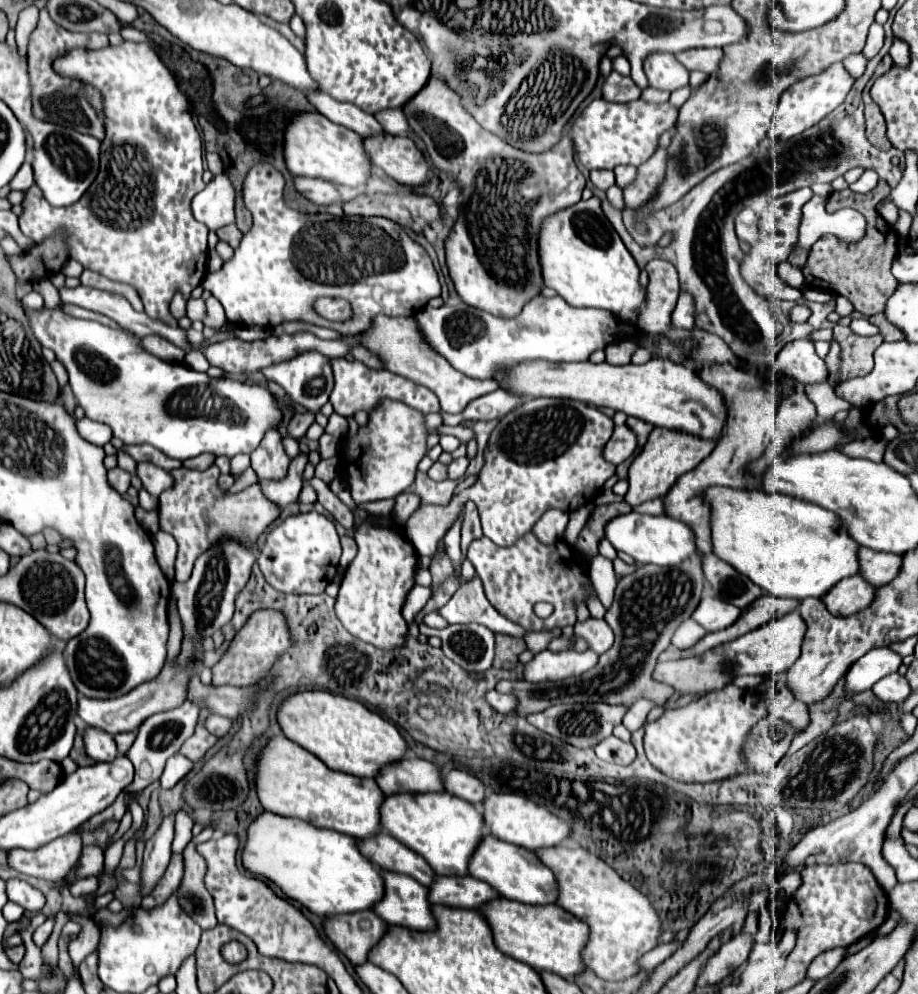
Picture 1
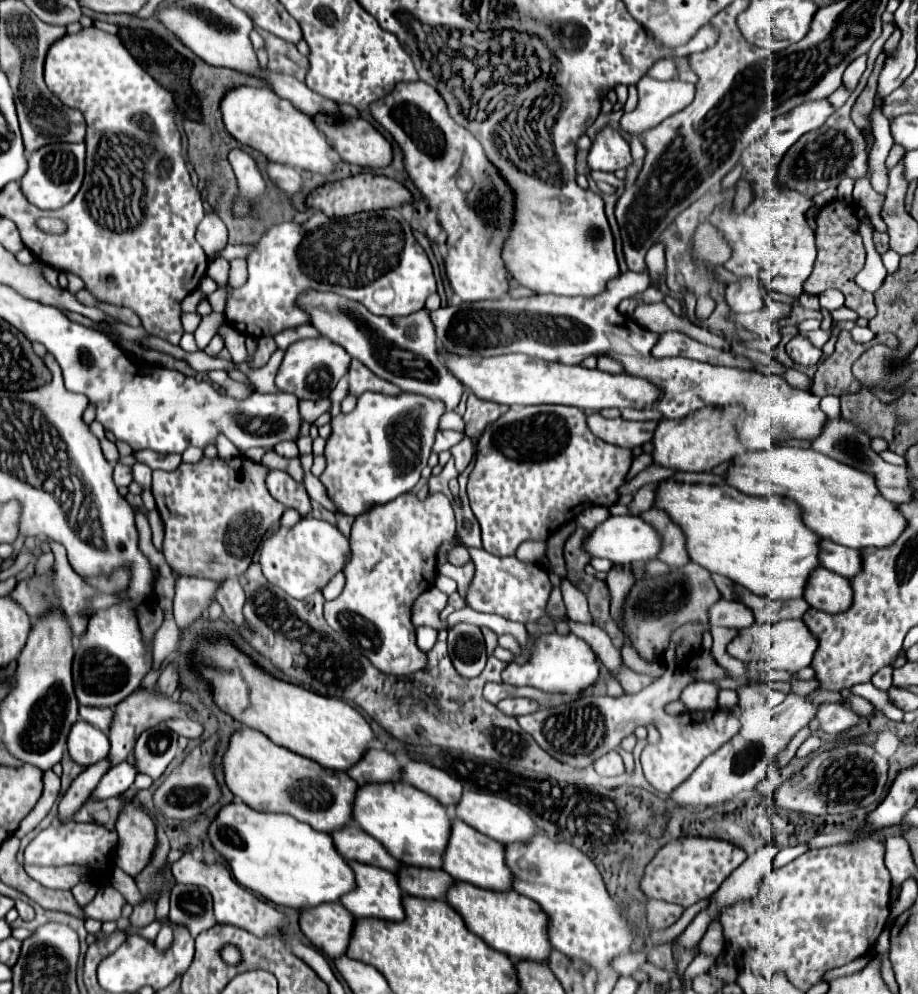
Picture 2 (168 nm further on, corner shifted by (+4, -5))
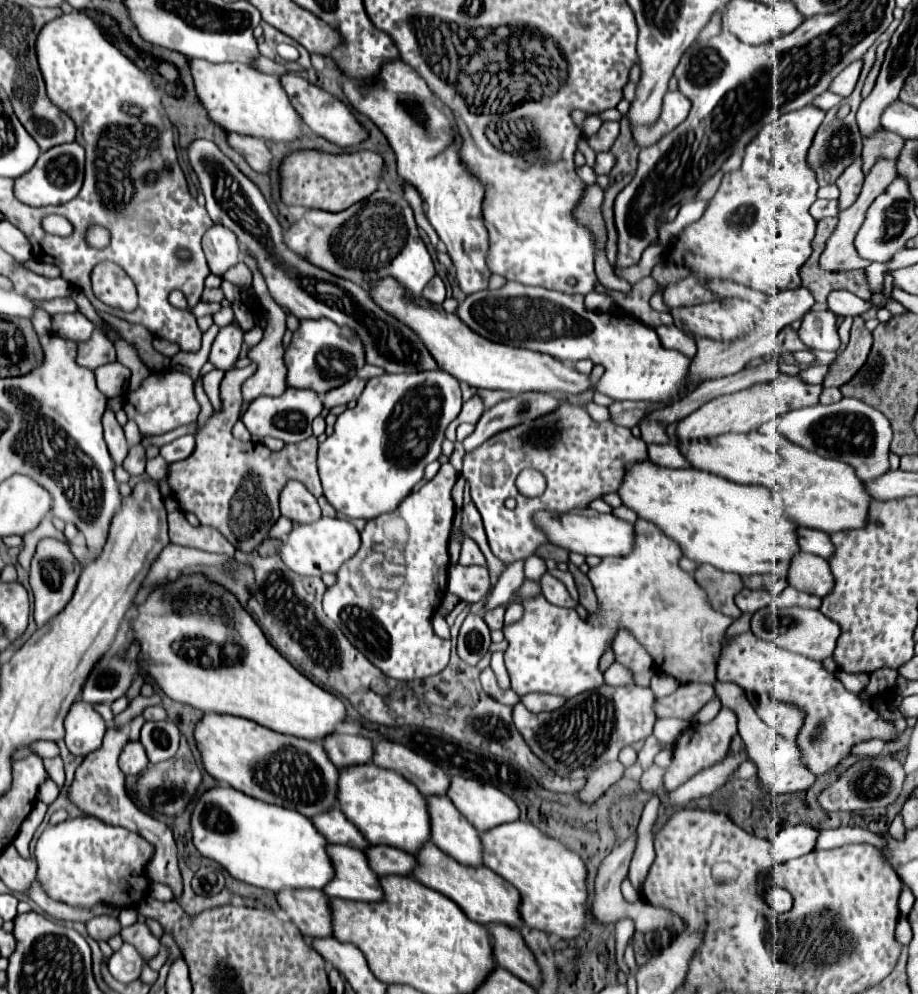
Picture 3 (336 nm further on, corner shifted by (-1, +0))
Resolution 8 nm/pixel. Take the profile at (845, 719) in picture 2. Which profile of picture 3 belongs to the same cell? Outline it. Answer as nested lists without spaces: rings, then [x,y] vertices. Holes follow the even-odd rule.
[[[749,631],[733,637],[723,649],[717,665],[717,681],[733,681],[745,691],[769,693],[779,703],[803,707],[807,719],[797,743],[803,749],[805,763],[815,775],[833,769],[855,743],[869,739],[895,739],[893,725],[883,721],[869,705],[863,705],[859,695],[849,693],[839,679],[823,669],[819,661],[779,649],[775,643],[761,641]]]

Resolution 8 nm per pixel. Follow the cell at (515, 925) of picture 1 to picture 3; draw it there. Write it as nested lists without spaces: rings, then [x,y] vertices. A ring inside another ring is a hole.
[[[425,843],[425,849],[421,849],[421,853],[417,855],[417,861],[419,861],[419,869],[415,869],[413,873],[415,879],[419,879],[419,883],[423,883],[425,887],[431,887],[443,893],[445,897],[449,897],[451,901],[455,901],[471,921],[481,925],[503,923],[513,929],[519,929],[523,925],[521,913],[519,913],[521,893],[513,885],[509,885],[503,877],[493,873],[491,869],[465,867],[457,863],[455,859],[451,859],[449,855],[445,855],[443,851],[435,849],[433,843]]]

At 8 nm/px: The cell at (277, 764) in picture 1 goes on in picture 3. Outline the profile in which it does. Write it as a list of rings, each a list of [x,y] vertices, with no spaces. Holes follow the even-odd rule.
[[[207,713],[199,721],[195,739],[207,773],[249,797],[299,811],[309,819],[337,803],[339,769],[315,741],[281,735],[255,721],[217,713]]]

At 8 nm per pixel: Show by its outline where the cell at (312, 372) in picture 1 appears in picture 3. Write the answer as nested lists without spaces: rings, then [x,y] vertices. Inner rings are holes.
[[[307,319],[301,321],[299,329],[293,333],[293,341],[285,351],[285,367],[287,367],[287,387],[313,389],[323,395],[329,389],[343,385],[355,377],[355,373],[363,367],[365,353],[359,337],[349,327],[339,327],[327,319]]]

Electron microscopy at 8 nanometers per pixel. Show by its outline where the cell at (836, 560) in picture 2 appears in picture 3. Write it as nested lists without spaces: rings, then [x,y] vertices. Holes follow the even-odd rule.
[[[799,527],[799,547],[805,553],[819,555],[829,561],[831,553],[835,553],[835,545],[831,545],[831,539],[827,533],[817,531],[817,529],[803,529]]]

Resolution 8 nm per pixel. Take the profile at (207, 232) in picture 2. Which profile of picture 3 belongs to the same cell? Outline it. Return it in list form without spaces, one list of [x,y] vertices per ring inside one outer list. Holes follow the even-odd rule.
[[[213,225],[203,235],[203,251],[211,273],[223,275],[229,267],[239,263],[239,241],[235,233],[223,225]]]

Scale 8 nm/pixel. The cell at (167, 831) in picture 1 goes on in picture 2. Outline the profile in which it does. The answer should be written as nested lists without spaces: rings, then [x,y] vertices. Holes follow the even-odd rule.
[[[146,898],[140,906],[134,906],[130,924],[132,924],[132,928],[144,928],[150,922],[154,922],[154,902],[150,898]]]

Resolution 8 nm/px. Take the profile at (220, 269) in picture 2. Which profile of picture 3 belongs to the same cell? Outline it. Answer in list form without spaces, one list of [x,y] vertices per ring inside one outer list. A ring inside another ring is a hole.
[[[237,263],[237,265],[233,265],[225,275],[223,275],[223,279],[225,281],[231,281],[231,283],[235,283],[235,285],[251,285],[251,271],[247,269],[247,265],[245,263]]]

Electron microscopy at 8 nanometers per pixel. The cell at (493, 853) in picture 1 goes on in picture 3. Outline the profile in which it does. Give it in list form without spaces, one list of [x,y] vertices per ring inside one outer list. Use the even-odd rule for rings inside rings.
[[[429,797],[431,841],[467,867],[483,867],[481,833],[455,809],[449,797]]]

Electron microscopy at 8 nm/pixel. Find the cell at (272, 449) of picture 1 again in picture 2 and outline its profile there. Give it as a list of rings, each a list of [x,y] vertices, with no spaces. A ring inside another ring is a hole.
[[[270,470],[268,478],[266,478],[266,484],[268,484],[270,494],[280,504],[284,504],[286,508],[298,510],[302,518],[310,514],[310,510],[312,510],[310,496],[308,496],[306,488],[300,482],[296,482],[294,478],[290,478],[290,474],[280,472],[280,470]]]

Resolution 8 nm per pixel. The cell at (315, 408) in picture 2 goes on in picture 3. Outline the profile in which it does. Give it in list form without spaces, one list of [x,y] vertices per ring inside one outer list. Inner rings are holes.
[[[353,377],[351,381],[343,383],[341,387],[327,391],[327,393],[321,397],[321,399],[323,399],[323,407],[325,407],[325,409],[331,409],[331,407],[335,407],[335,405],[347,405],[349,401],[353,401],[353,399],[357,399],[357,397],[361,395],[363,387],[365,387],[365,381]]]

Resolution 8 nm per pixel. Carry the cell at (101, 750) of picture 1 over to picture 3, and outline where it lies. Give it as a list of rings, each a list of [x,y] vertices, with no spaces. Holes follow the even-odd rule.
[[[75,701],[65,717],[65,743],[73,755],[87,757],[103,743],[107,725],[85,701]]]

